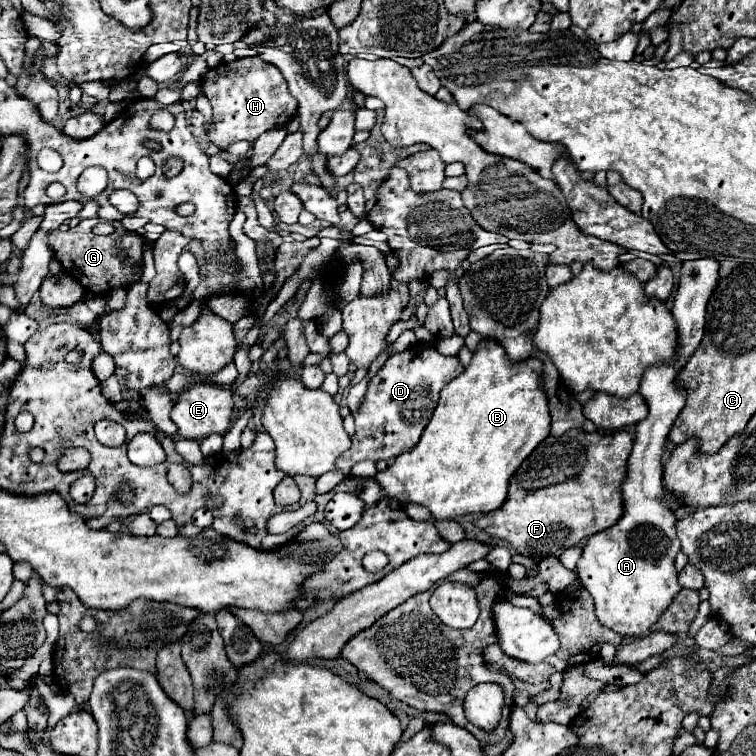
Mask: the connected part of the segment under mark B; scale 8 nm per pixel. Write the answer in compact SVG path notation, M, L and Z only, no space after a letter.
M482 339L474 351L472 363L440 393L440 401L418 445L398 455L392 465L374 475L374 481L380 485L386 499L402 505L422 505L432 513L434 521L452 521L472 513L492 513L506 501L514 471L534 451L534 447L548 437L548 433L550 413L542 389L542 363L538 359L512 363L500 345Z

